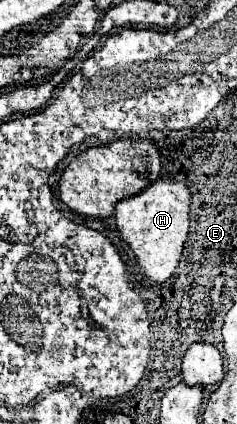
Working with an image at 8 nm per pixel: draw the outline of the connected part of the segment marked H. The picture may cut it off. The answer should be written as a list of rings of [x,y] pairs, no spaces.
[[[159,178],[141,194],[125,198],[115,206],[117,228],[123,240],[131,246],[141,266],[141,274],[159,276],[167,266],[171,268],[173,264],[179,264],[183,244],[189,234],[189,204],[191,192],[183,182]]]

